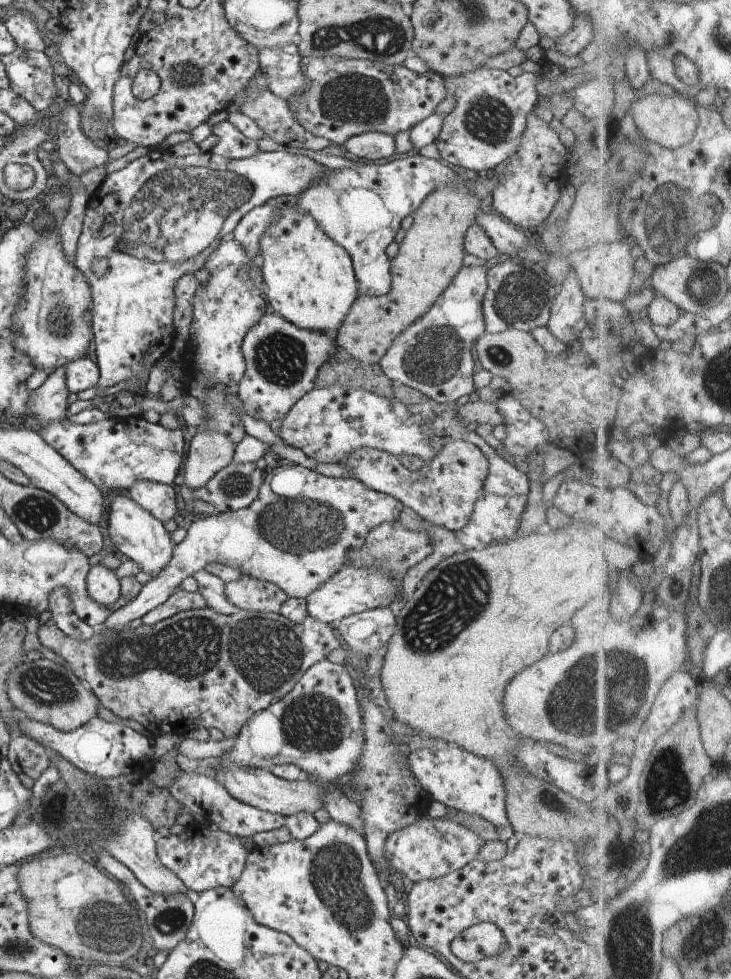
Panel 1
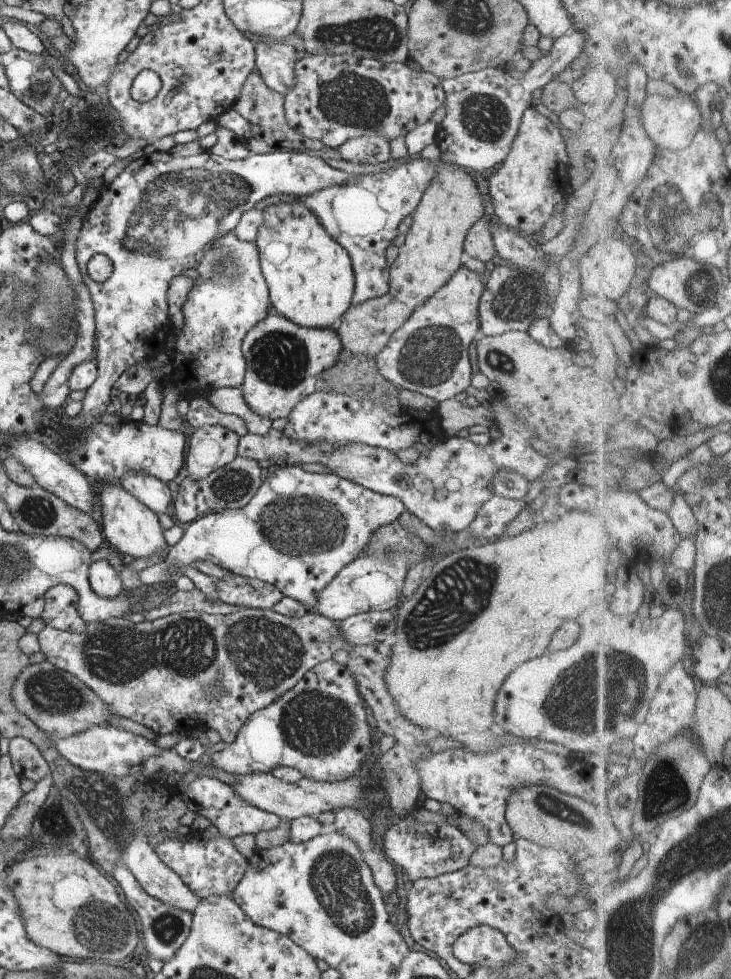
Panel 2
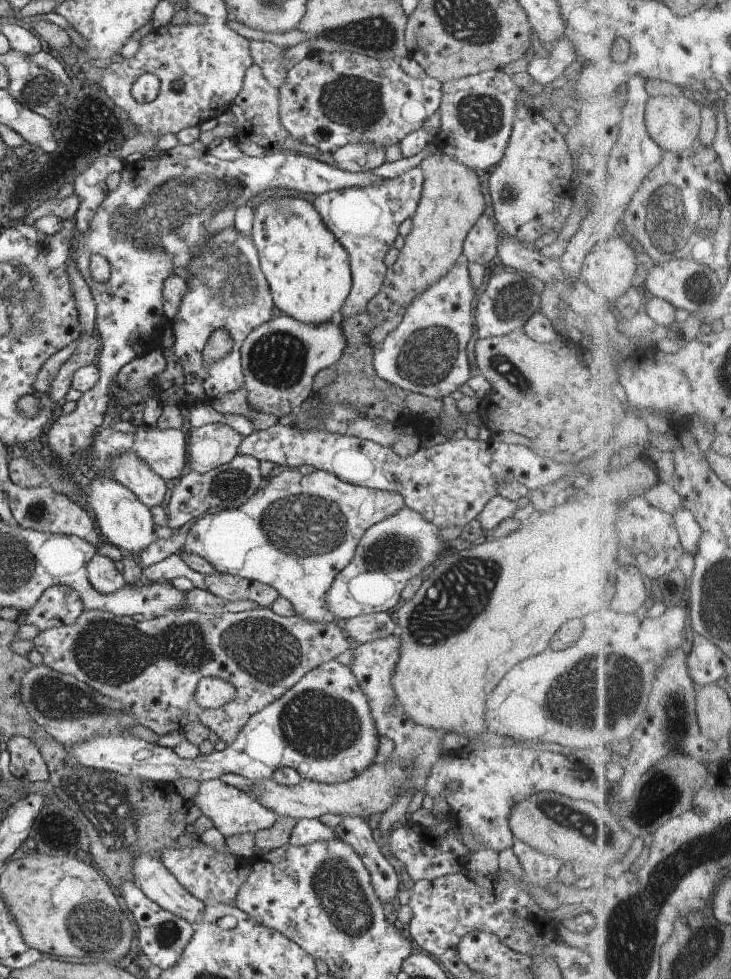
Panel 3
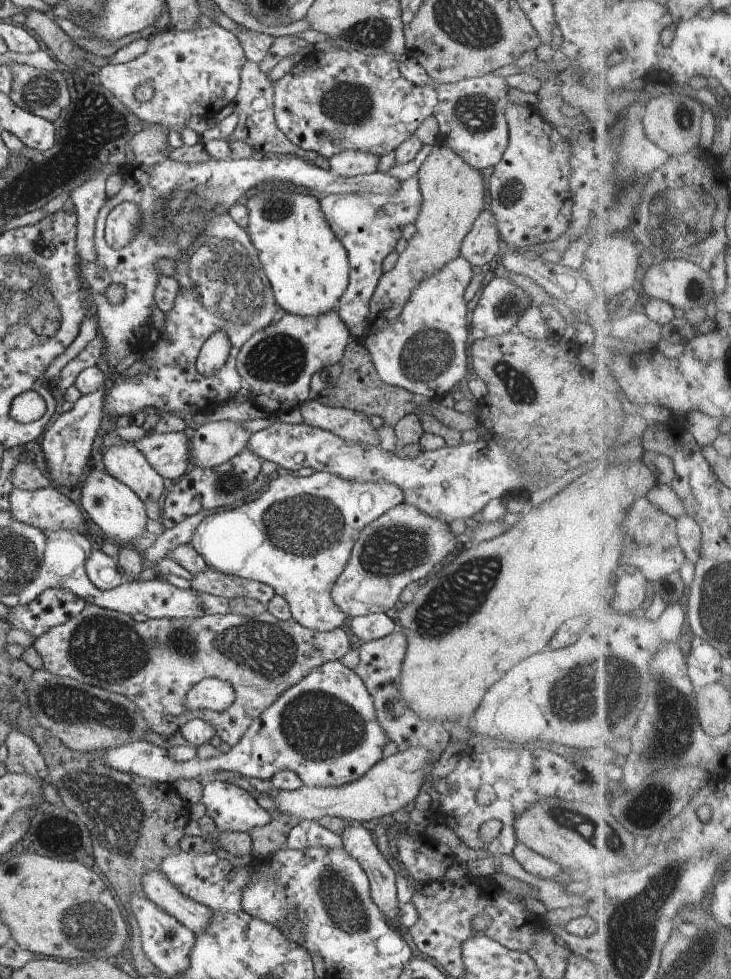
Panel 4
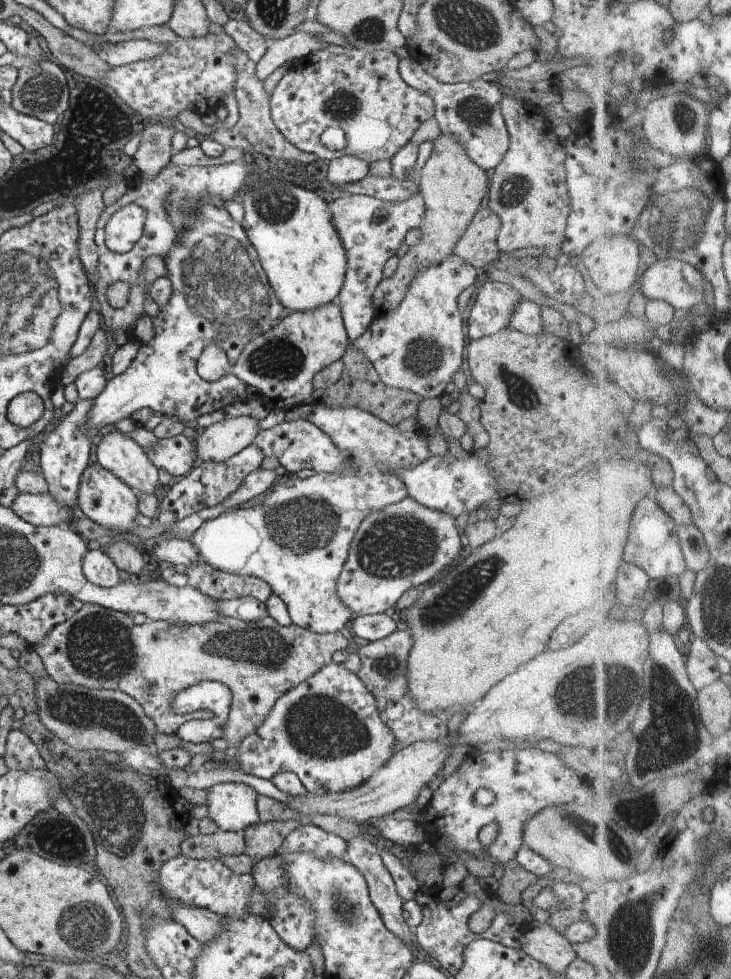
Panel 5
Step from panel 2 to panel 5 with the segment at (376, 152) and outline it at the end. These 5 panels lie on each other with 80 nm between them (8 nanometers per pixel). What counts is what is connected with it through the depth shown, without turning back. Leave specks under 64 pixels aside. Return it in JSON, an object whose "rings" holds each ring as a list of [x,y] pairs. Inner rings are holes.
{"rings":[[[340,156],[330,162],[328,175],[325,178],[329,186],[344,186],[350,182],[362,180],[370,172],[370,163],[358,156]]]}

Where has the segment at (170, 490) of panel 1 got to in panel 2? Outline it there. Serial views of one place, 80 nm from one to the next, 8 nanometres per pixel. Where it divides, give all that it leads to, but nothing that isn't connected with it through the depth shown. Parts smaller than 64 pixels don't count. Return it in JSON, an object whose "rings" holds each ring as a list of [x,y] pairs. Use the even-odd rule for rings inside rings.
{"rings":[[[132,471],[124,475],[121,485],[156,514],[166,513],[168,506],[173,504],[173,492],[168,485],[155,476],[144,474],[143,471]]]}

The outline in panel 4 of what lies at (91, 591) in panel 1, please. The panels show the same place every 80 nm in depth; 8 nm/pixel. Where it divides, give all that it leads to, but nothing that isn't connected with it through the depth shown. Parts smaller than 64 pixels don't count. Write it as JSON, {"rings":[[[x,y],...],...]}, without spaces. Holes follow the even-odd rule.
{"rings":[[[94,550],[86,560],[85,570],[90,583],[102,591],[113,590],[126,579],[118,572],[116,558],[111,558],[98,550]]]}

